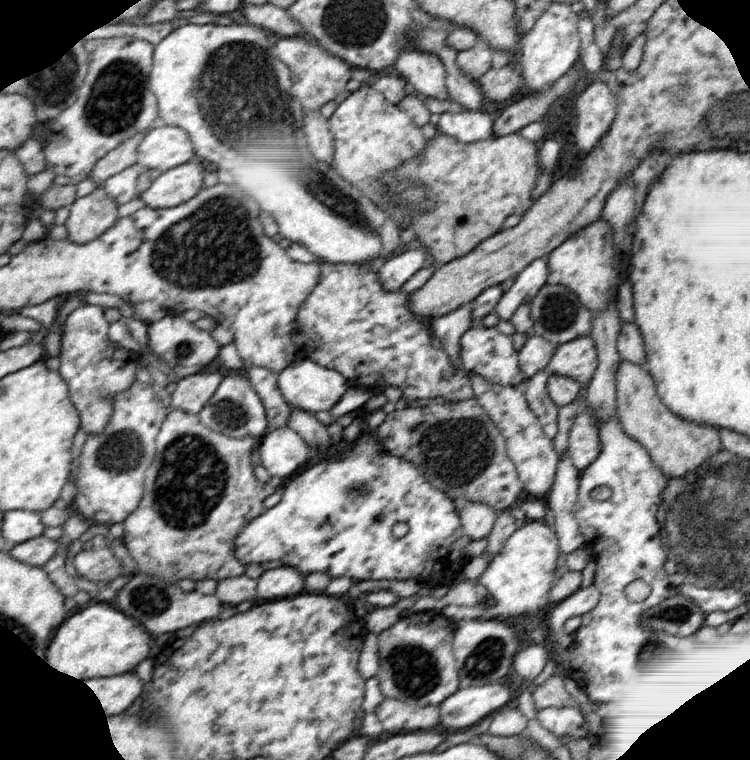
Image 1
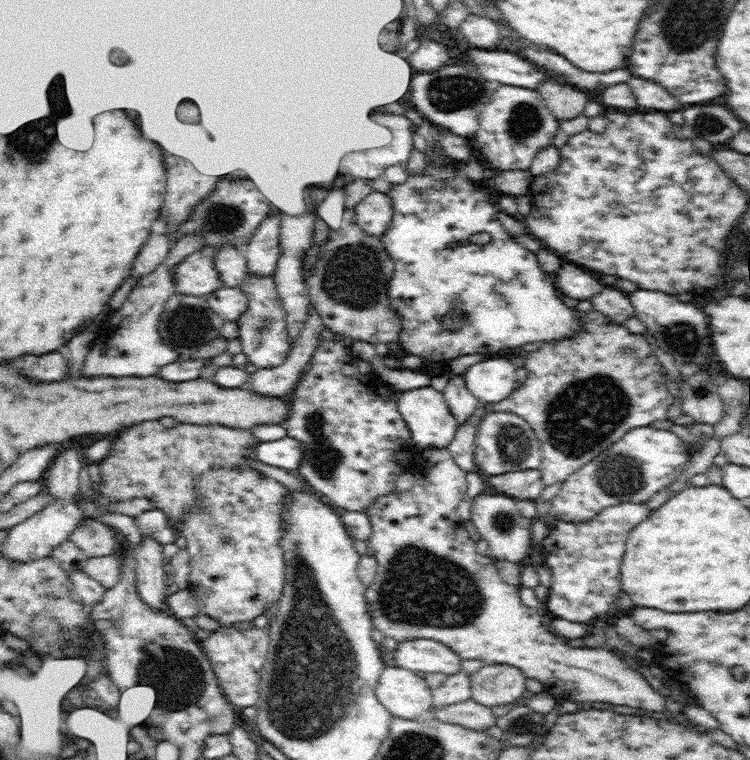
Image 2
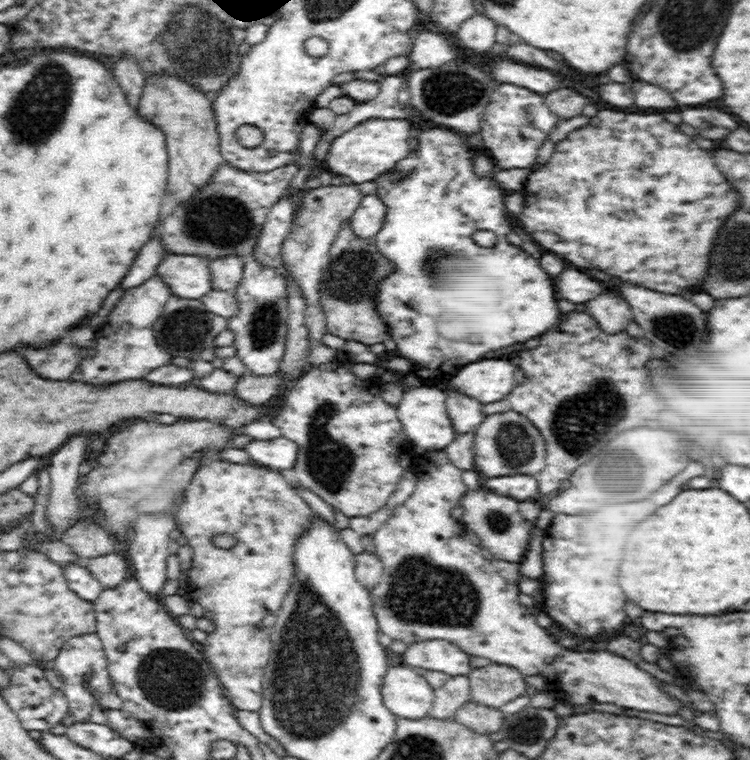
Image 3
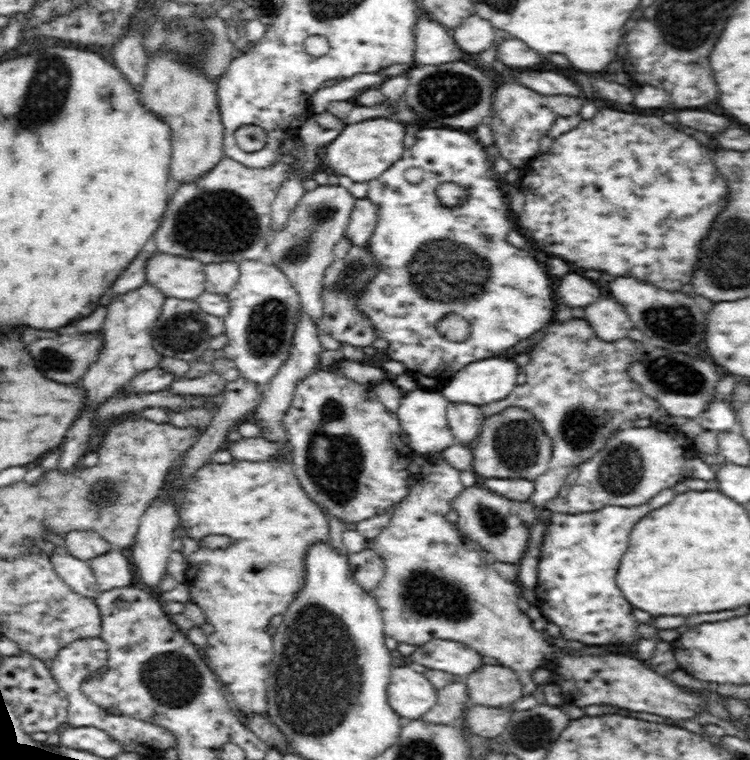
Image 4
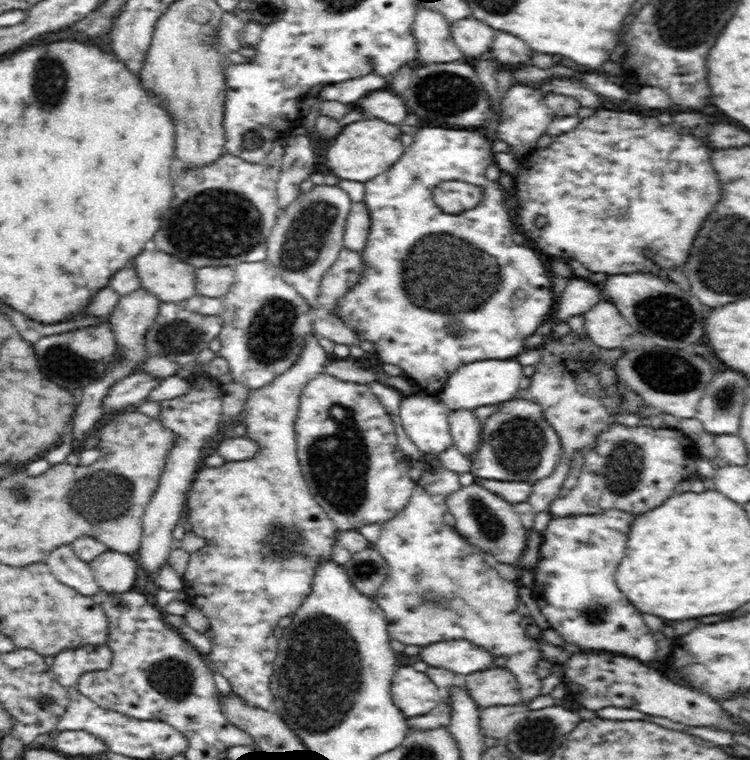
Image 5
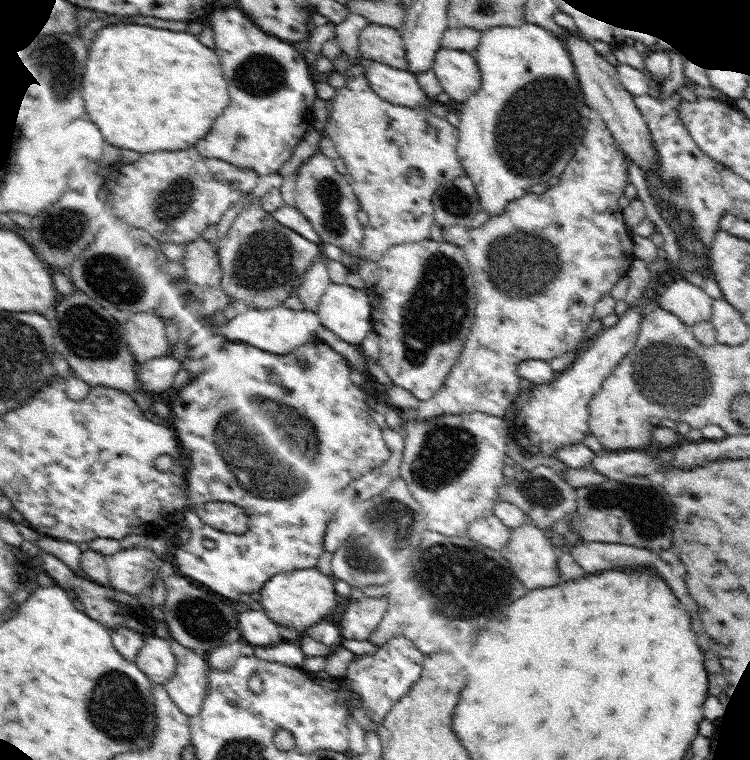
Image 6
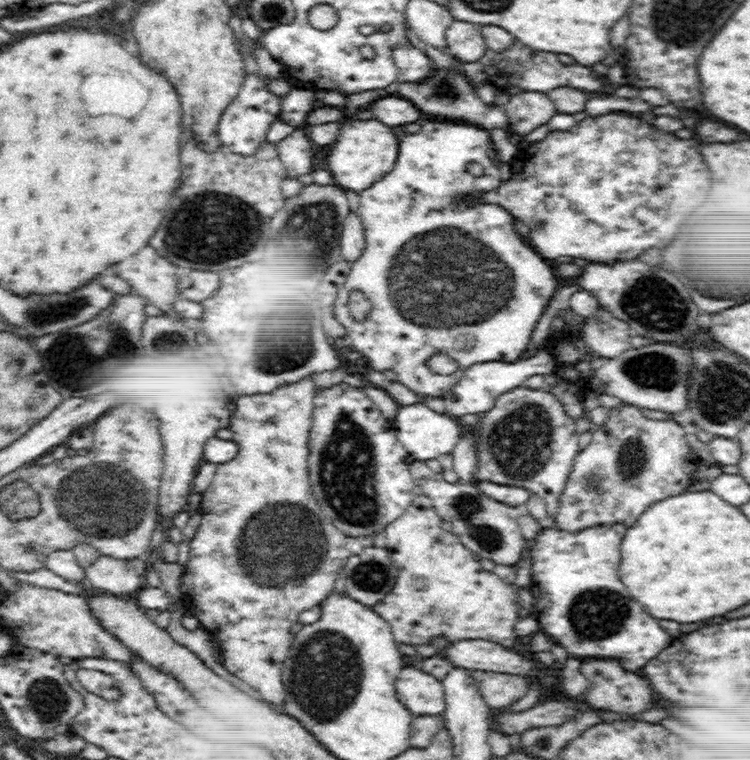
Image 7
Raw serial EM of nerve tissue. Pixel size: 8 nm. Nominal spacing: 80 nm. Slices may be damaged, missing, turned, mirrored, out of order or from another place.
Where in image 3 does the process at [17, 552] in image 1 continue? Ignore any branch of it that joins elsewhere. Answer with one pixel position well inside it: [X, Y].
[736, 448]

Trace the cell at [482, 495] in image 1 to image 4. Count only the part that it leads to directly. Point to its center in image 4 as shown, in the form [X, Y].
[353, 265]

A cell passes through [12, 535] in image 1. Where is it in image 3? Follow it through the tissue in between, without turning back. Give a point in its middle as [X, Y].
[743, 483]

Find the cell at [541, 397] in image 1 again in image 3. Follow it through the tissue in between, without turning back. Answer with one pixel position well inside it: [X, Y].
[277, 227]

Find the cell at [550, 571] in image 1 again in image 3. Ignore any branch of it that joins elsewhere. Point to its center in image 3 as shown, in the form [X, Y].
[364, 153]

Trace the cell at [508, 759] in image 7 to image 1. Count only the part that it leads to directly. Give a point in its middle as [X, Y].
[4, 122]

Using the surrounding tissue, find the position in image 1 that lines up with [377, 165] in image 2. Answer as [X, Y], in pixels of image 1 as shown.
[505, 551]

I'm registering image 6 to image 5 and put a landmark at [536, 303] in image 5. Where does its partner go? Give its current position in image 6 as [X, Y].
[199, 391]

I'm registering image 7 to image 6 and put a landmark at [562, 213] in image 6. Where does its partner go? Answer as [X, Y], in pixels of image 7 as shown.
[266, 605]

